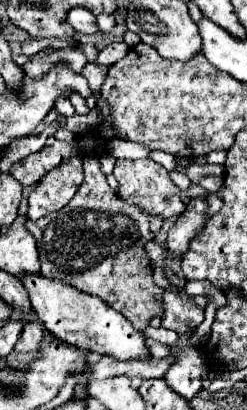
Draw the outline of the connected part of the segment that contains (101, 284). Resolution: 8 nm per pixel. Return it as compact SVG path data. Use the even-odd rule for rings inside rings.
M96 154L84 156L84 174L86 174L84 182L68 206L40 220L26 220L24 224L28 232L36 238L36 246L38 246L40 262L42 262L42 276L58 278L64 284L74 286L80 292L98 296L108 306L112 306L116 312L124 314L136 328L146 330L154 316L164 314L162 292L152 282L152 274L146 272L148 256L144 256L144 244L156 236L156 232L162 226L162 220L158 216L144 214L138 208L132 208L132 204L124 204L114 194L114 190L108 186L106 176L100 170L100 162Z

